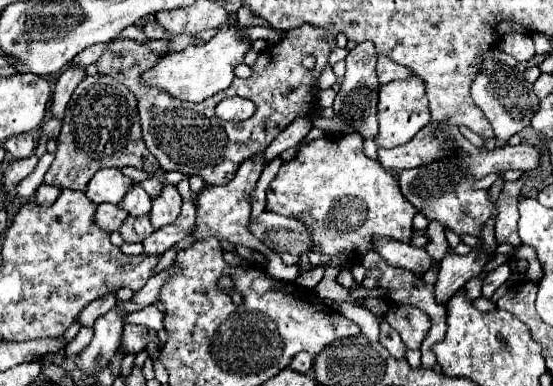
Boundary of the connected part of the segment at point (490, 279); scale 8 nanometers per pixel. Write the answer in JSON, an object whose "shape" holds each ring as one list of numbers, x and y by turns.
{"shape":[[501,264,499,268,491,270,491,272,485,276,485,280,483,280,483,296,485,296,485,298,491,298,493,292,495,292,503,282,507,282,509,276,511,276,509,264]]}

